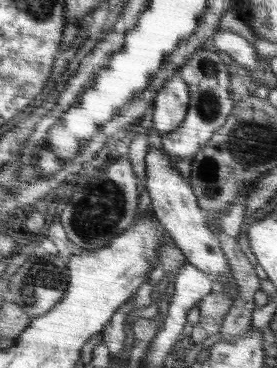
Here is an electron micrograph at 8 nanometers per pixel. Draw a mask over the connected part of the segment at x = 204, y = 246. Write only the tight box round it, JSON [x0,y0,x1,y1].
[144,145,240,301]

